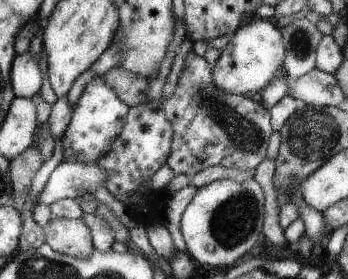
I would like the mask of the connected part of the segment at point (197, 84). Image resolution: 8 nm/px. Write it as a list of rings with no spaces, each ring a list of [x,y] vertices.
[[[192,49],[187,54],[174,93],[162,101],[162,111],[172,124],[174,133],[172,149],[167,159],[169,167],[176,176],[184,173],[189,177],[196,175],[206,167],[212,167],[212,165],[224,165],[224,167],[236,168],[241,171],[256,169],[266,159],[268,139],[273,133],[270,111],[264,109],[261,101],[254,101],[246,95],[232,95],[232,93],[226,93],[220,87],[216,87],[212,81],[212,65]]]

